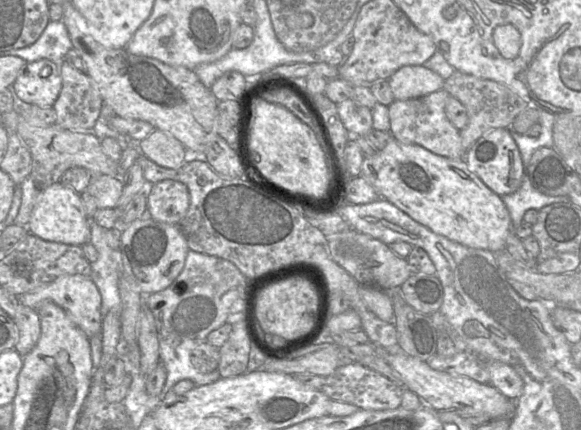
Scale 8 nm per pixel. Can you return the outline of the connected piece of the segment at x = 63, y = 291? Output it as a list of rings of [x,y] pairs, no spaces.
[[[80,274],[63,275],[50,283],[47,283],[18,297],[19,302],[22,305],[31,309],[36,309],[42,302],[53,302],[66,311],[74,323],[88,338],[96,335],[101,336],[104,318],[104,314],[102,312],[101,294],[95,283],[88,276]]]

